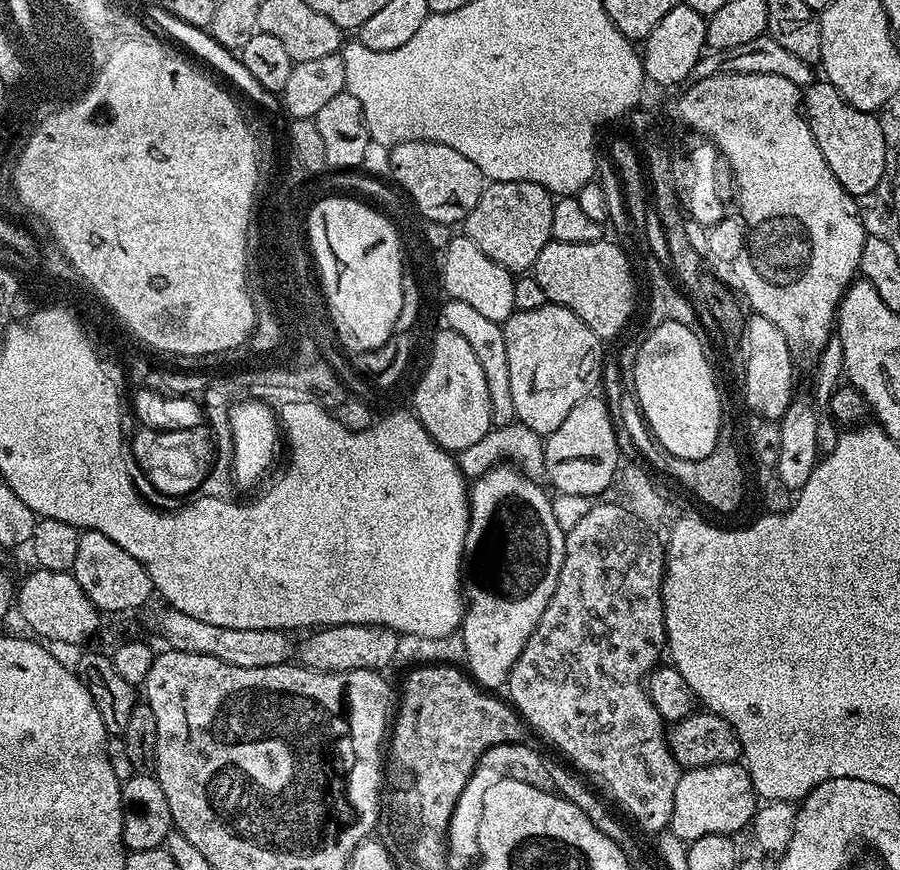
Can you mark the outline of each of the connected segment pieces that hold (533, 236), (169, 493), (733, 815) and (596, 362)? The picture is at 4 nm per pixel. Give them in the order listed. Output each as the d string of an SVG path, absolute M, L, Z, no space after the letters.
M498 182L485 183L482 198L478 206L462 222L462 232L498 266L513 274L524 274L535 269L538 254L542 246L552 239L550 221L554 215L554 196L534 182Z
M141 427L139 431L126 444L130 453L128 469L138 494L147 504L161 510L183 508L208 488L216 460L216 439L207 427L173 432L154 432L151 428Z
M733 762L689 768L681 771L680 781L674 790L674 814L670 829L677 838L687 842L715 832L732 836L753 823L757 809L758 797L752 779L748 777L747 767Z
M543 304L538 310L515 311L504 321L504 337L506 338L506 359L510 361L510 394L514 398L514 410L519 423L524 424L541 438L546 438L562 422L566 422L566 414L582 402L582 398L593 395L597 391L596 383L600 380L600 363L604 360L602 341L599 336L582 322L570 310L557 304Z

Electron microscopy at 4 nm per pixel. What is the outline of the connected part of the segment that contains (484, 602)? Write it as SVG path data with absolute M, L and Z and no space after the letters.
M500 462L473 479L470 484L472 505L466 508L466 548L484 575L480 580L484 588L473 590L472 601L469 604L467 601L462 612L464 656L468 659L467 671L471 679L485 690L500 690L507 685L508 673L518 662L530 634L534 634L542 618L542 610L546 610L554 594L554 586L558 586L558 574L564 561L565 529L560 528L552 500L544 493L545 485L535 484L527 471L511 466L511 463Z

